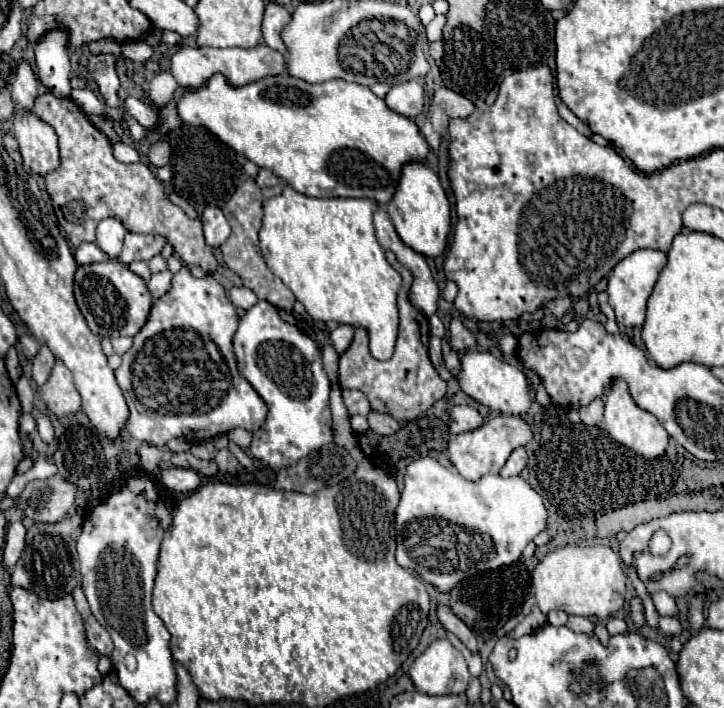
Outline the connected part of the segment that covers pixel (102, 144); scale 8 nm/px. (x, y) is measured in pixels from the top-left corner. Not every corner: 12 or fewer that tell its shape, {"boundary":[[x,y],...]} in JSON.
{"boundary":[[73,99],[33,111],[59,137],[45,175],[73,247],[105,217],[161,235],[185,263],[227,273],[201,221],[143,165],[113,157]]}

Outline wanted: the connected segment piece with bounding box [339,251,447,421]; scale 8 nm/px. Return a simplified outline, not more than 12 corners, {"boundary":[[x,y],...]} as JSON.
{"boundary":[[401,275],[393,357],[369,353],[367,329],[339,357],[339,383],[397,421],[423,415],[447,391],[429,355],[429,321]]}

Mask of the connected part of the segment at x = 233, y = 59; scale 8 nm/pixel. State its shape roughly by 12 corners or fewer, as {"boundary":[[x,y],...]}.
{"boundary":[[183,45],[171,57],[179,85],[203,85],[223,73],[247,85],[287,69],[283,55]]}

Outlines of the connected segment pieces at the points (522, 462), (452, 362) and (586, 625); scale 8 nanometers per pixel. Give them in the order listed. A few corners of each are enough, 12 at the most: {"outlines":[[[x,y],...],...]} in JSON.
{"outlines":[[[525,447],[509,455],[503,477],[519,475],[527,465]],[[443,337],[443,359],[453,375],[459,371],[459,355]],[[571,615],[569,629],[577,633],[593,633],[593,621]]]}

